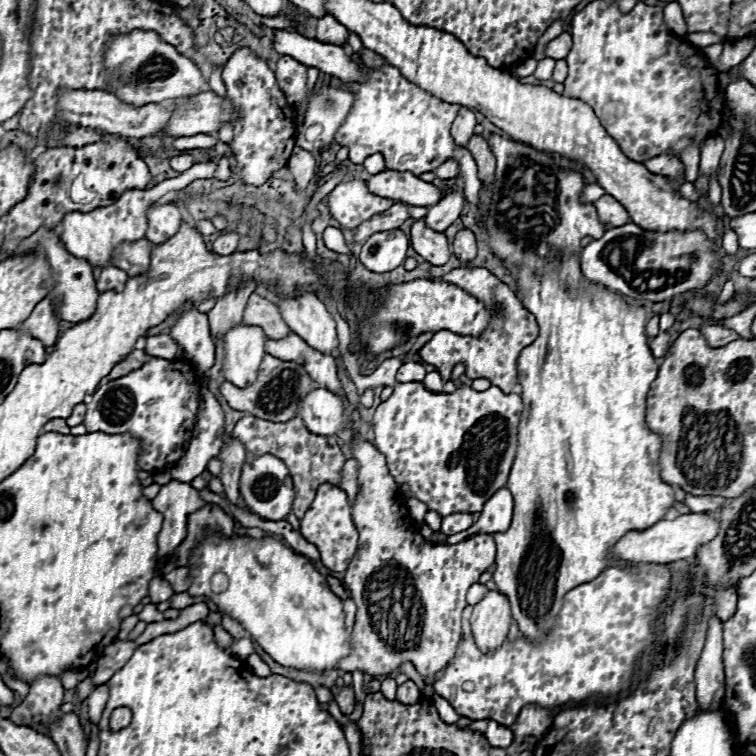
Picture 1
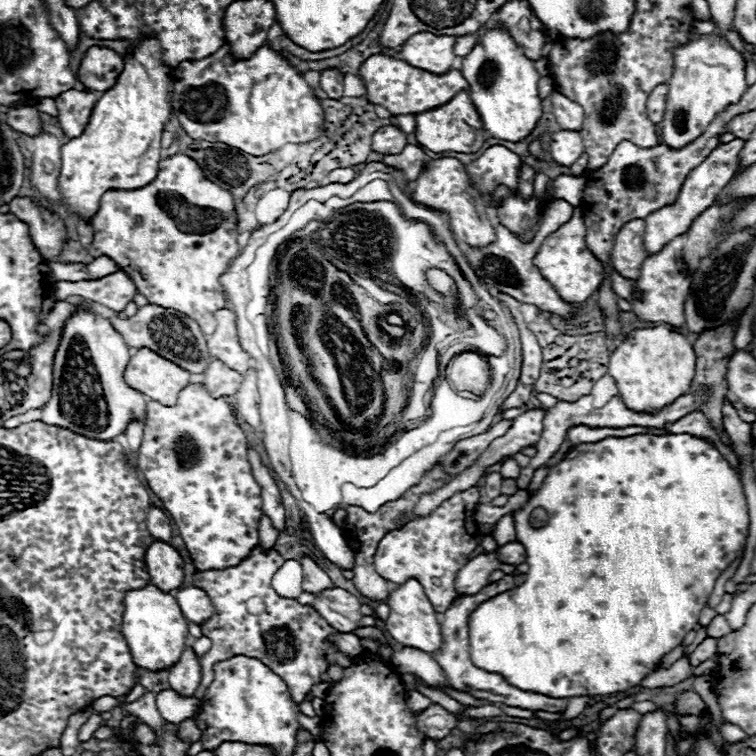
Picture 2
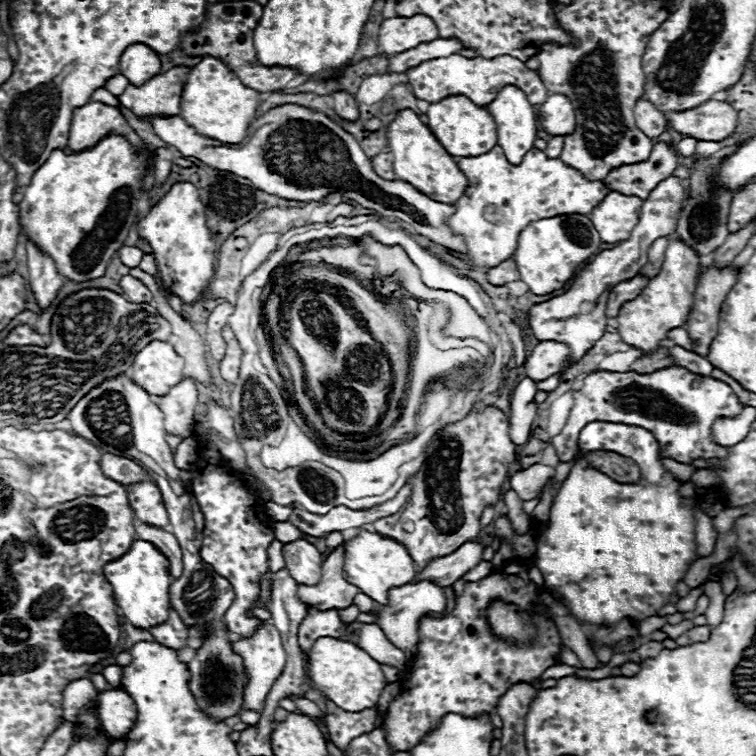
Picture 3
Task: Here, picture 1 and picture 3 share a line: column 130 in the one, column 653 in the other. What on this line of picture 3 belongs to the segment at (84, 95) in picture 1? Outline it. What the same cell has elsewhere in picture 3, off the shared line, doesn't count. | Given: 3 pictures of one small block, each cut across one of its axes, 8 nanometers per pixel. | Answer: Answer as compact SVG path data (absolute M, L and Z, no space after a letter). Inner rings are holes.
M638 100L636 102L636 106L634 106L634 120L636 120L636 126L640 128L640 132L644 132L648 138L660 136L666 130L666 126L668 126L664 112L660 112L648 100Z

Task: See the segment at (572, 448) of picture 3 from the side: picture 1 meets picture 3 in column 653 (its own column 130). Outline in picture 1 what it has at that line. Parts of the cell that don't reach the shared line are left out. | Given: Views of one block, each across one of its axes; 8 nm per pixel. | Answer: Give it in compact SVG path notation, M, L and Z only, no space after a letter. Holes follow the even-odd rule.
M152 358L142 368L102 384L88 404L84 426L88 432L128 432L142 440L138 466L146 472L158 472L178 462L186 448L188 436L194 436L200 412L200 382L188 360Z

